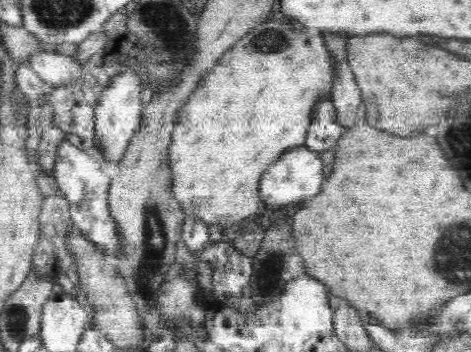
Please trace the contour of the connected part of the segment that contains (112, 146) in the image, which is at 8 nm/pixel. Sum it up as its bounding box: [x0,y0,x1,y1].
[93,75,145,164]

